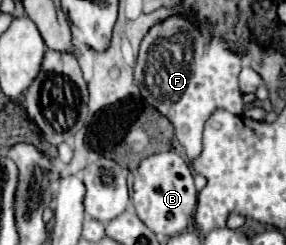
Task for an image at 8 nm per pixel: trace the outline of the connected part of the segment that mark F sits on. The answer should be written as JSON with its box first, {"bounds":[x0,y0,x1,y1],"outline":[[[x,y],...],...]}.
{"bounds":[137,16,243,160],"outline":[[[171,16],[163,24],[153,26],[141,42],[137,64],[141,68],[139,80],[143,80],[141,96],[171,120],[189,160],[199,154],[203,124],[215,108],[243,114],[243,98],[237,82],[241,56],[233,54],[225,40],[207,40],[185,16]]]}

